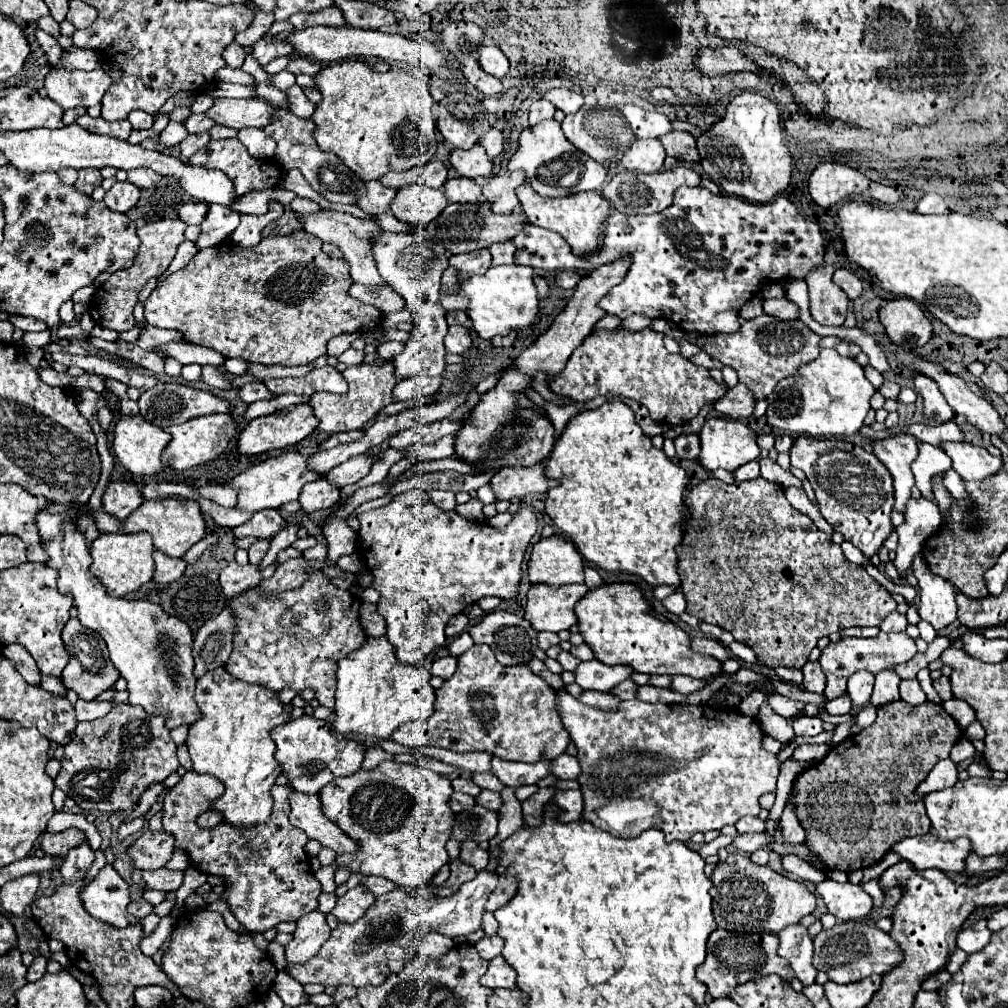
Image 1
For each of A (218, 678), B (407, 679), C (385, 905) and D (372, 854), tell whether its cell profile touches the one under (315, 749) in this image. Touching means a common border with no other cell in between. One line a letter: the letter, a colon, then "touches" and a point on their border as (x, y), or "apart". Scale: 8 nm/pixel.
A: touches (275, 744)
B: touches (337, 736)
C: apart
D: touches (337, 778)

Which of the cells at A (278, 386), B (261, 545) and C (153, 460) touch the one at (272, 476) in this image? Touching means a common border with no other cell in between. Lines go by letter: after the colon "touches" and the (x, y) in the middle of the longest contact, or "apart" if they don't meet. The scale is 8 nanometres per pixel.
A: apart
B: apart
C: apart

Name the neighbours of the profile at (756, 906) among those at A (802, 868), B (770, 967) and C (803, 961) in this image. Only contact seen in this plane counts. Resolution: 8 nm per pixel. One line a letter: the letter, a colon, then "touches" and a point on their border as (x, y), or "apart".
A: touches (796, 878)
B: touches (747, 932)
C: touches (788, 926)

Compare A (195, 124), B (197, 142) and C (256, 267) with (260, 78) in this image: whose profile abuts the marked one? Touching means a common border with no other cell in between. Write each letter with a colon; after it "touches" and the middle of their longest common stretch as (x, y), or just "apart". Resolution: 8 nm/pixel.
A: apart
B: apart
C: apart

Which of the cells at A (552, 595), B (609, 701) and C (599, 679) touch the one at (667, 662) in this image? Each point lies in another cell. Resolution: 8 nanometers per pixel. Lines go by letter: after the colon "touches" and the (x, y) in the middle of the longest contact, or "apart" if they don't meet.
A: touches (575, 604)
B: apart
C: touches (614, 664)

